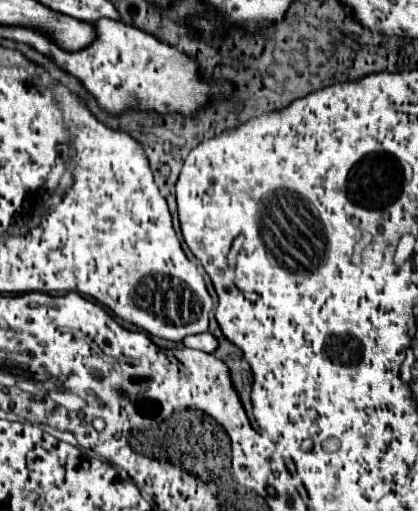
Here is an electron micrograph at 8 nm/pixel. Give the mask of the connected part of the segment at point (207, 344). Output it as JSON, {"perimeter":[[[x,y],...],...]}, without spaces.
{"perimeter":[[[205,332],[205,334],[195,334],[195,336],[185,338],[183,340],[183,346],[195,348],[195,350],[201,350],[201,352],[215,352],[217,340],[209,332]]]}

